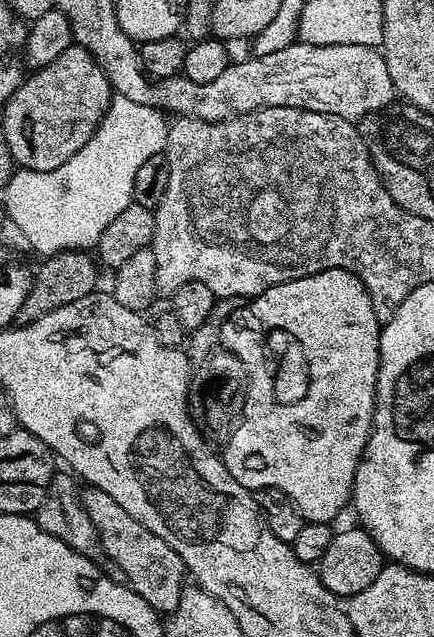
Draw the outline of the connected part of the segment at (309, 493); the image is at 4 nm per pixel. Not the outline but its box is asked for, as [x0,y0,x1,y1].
[220,269,382,524]

